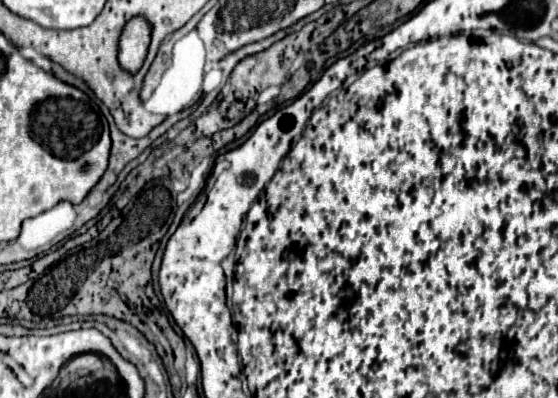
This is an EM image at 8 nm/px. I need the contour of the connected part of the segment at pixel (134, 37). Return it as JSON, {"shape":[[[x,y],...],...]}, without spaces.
{"shape":[[[132,18],[122,32],[120,40],[120,64],[128,72],[136,72],[144,58],[146,58],[146,48],[150,44],[150,26],[142,18]]]}

